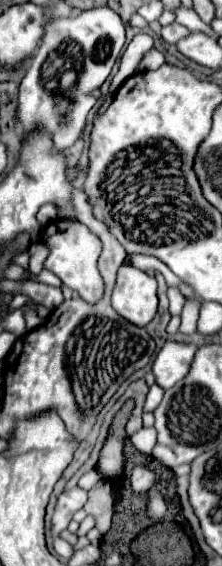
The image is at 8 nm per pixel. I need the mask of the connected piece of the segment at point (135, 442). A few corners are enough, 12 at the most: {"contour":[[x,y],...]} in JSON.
{"contour":[[140,428],[130,436],[132,446],[142,454],[152,454],[156,430]]}

